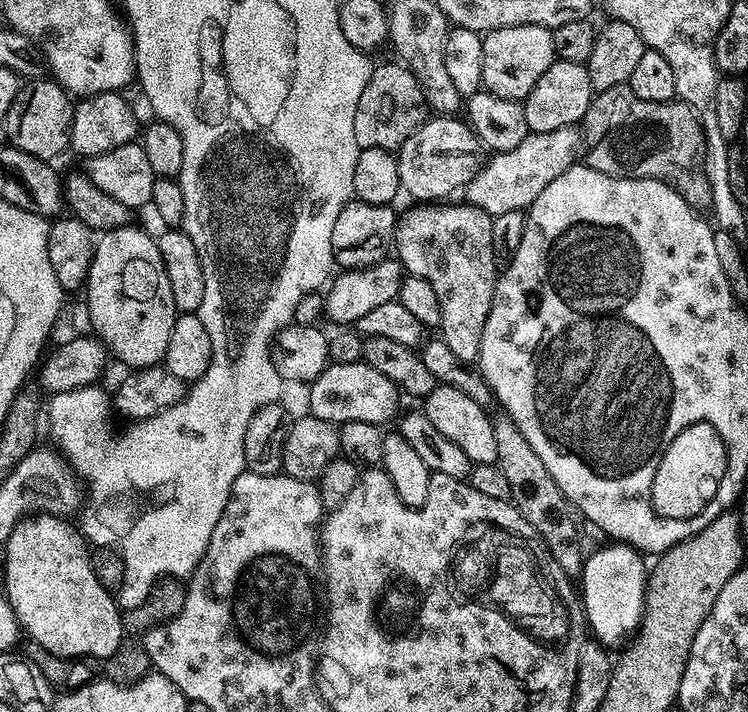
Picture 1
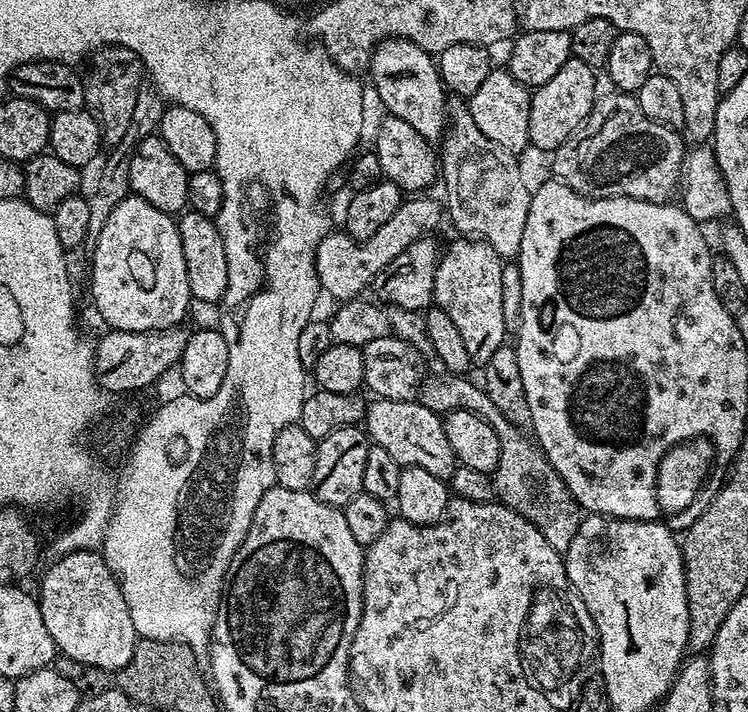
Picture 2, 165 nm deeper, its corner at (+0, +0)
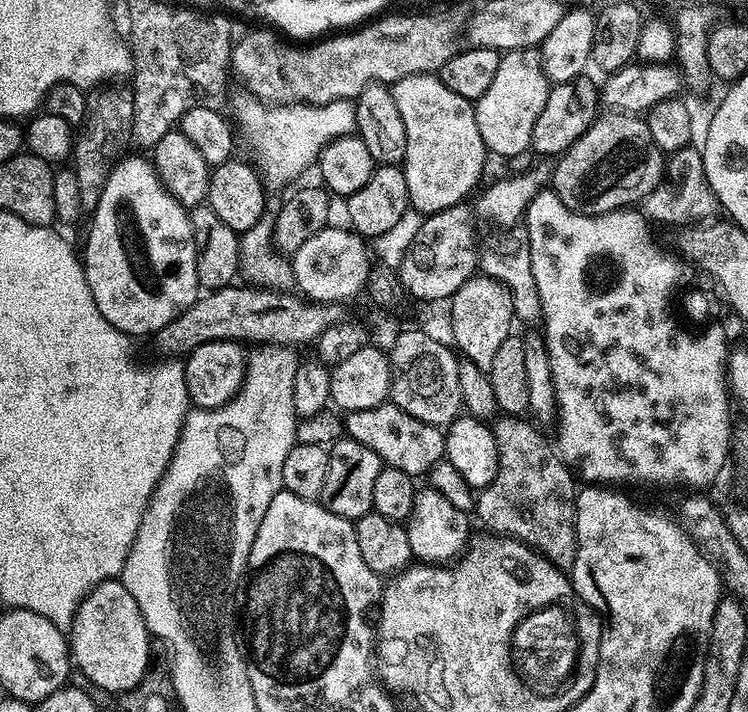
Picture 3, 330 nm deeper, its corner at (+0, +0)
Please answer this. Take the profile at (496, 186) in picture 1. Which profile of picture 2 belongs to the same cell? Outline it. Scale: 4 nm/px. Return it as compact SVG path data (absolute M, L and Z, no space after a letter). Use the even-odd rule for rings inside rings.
M408 198L394 210L392 217L385 225L372 234L368 240L355 240L343 230L329 231L327 236L318 242L316 251L316 273L320 279L320 287L325 293L328 292L336 299L336 302L355 300L361 295L367 285L375 281L385 266L402 254L407 246L420 240L422 237L434 232L434 228L442 220L442 208L432 200L420 200L424 198Z

